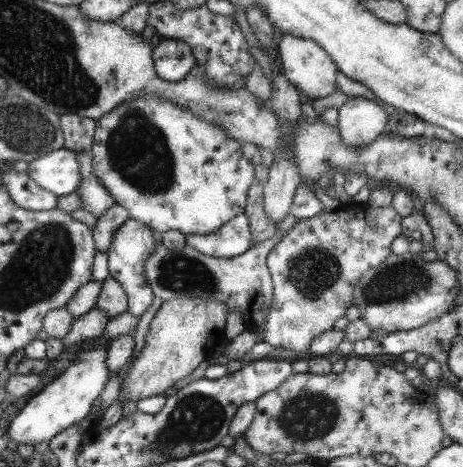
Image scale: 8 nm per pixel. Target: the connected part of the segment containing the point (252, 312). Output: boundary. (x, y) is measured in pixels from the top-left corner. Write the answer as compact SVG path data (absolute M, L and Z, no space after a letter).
M280 232L273 234L258 245L250 247L246 252L232 258L218 258L200 254L186 245L178 252L170 252L158 244L154 253L145 262L145 273L153 296L162 303L178 298L198 298L202 301L218 301L228 312L240 312L243 328L257 341L263 340L265 314L268 312L270 300L273 298L273 284L267 264L267 254L280 240Z

